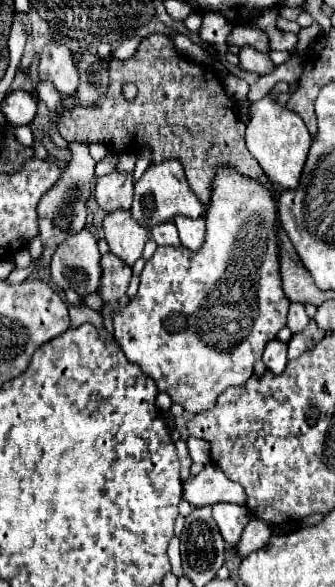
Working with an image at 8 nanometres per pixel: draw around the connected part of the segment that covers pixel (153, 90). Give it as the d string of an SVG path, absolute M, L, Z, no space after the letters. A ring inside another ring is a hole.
M163 33L143 39L137 53L127 61L109 61L109 89L103 99L93 105L75 107L63 113L59 133L65 141L81 143L107 143L118 152L128 152L131 143L137 147L147 145L153 149L153 163L177 159L185 167L191 189L207 203L211 197L211 181L217 163L237 167L243 175L261 179L267 185L259 163L245 147L245 123L241 123L233 111L233 101L227 97L221 81L213 69L189 63L181 57L171 39ZM133 81L137 85L137 97L133 101L123 99L121 87Z

